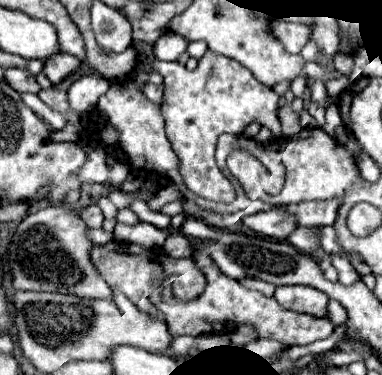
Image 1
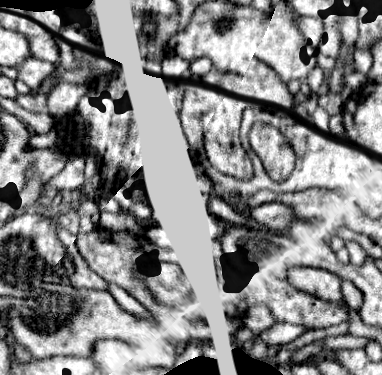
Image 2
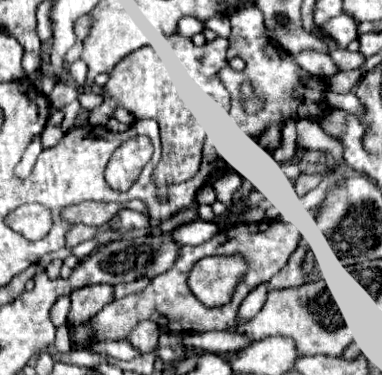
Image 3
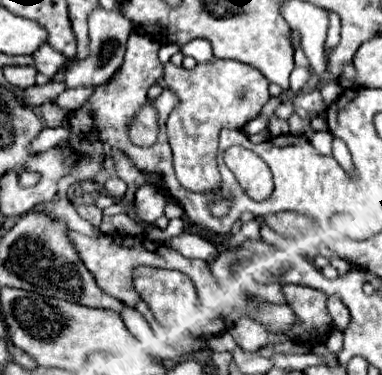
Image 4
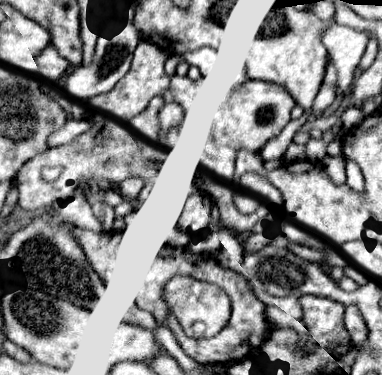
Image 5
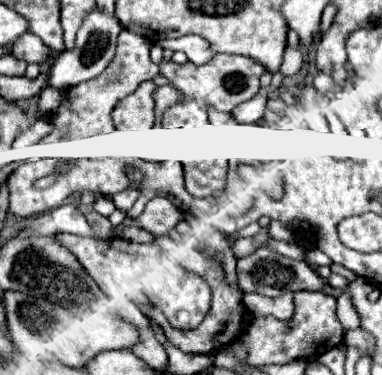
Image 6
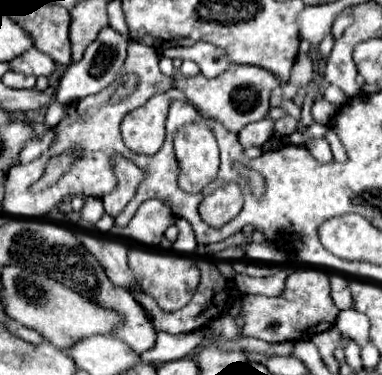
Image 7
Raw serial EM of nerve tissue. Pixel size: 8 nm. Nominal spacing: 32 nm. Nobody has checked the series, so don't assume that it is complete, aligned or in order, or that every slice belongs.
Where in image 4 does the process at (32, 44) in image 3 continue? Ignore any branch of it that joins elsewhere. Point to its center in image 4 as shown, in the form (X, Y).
(364, 15)

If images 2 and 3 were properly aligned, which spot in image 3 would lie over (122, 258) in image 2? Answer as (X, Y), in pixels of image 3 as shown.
(248, 252)

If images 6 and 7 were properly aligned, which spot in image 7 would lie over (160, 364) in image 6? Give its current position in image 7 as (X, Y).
(149, 350)

